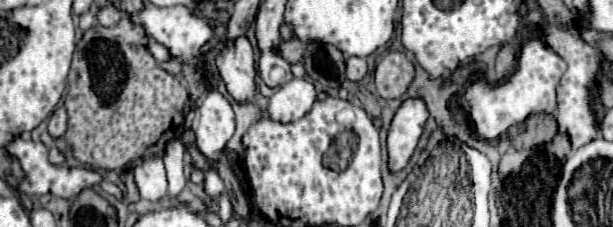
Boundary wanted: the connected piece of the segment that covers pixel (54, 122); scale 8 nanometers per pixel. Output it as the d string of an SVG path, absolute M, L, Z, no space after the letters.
M62 105L52 113L52 117L48 121L48 131L52 137L64 135L64 131L66 131L66 109Z

